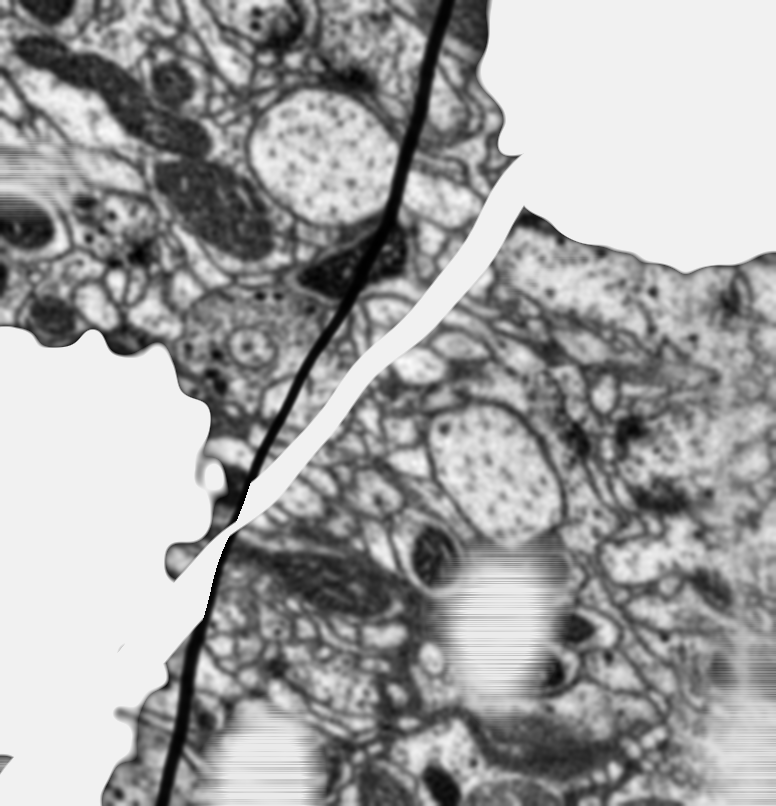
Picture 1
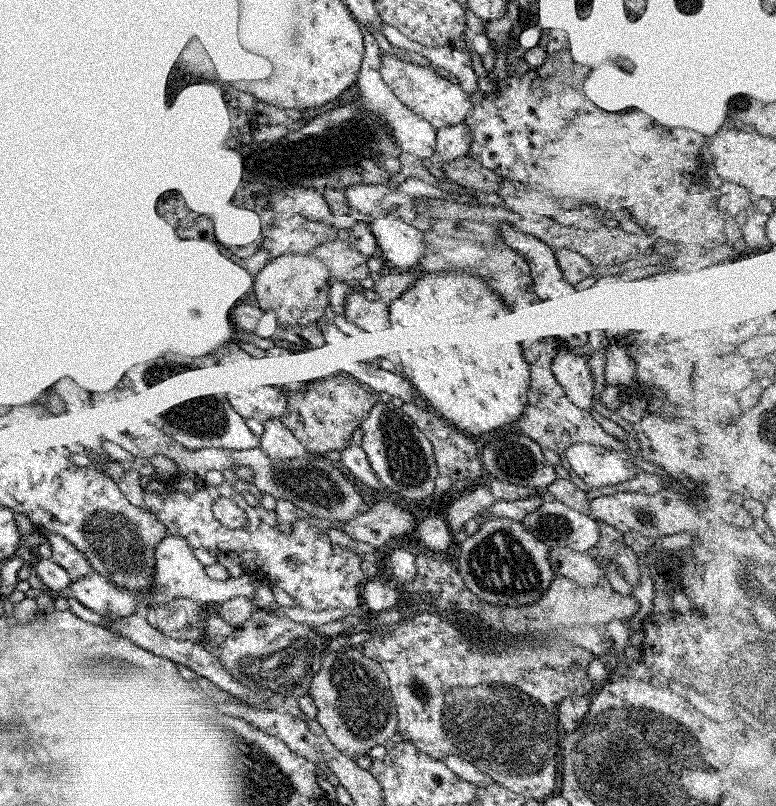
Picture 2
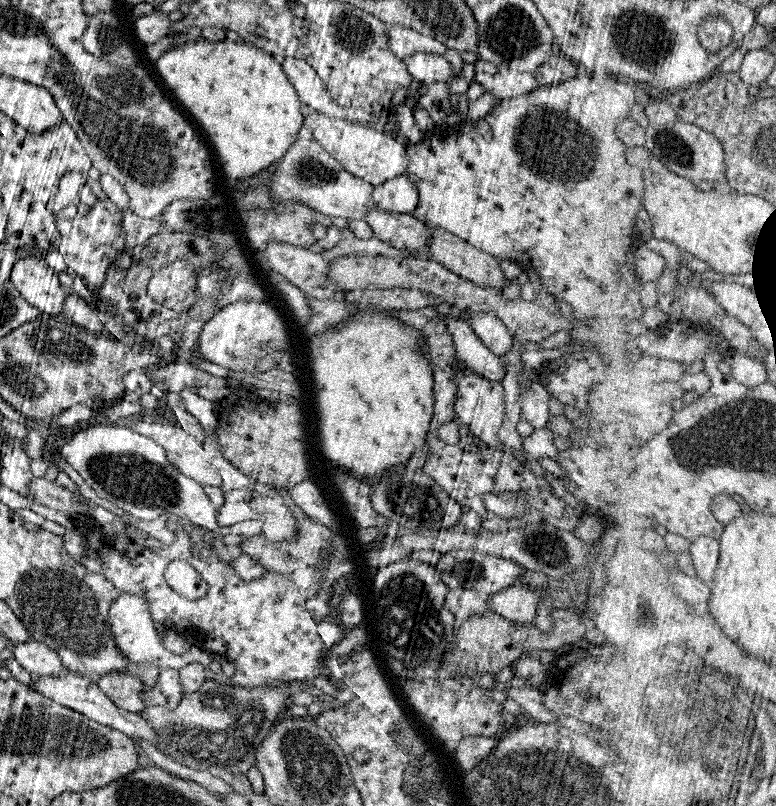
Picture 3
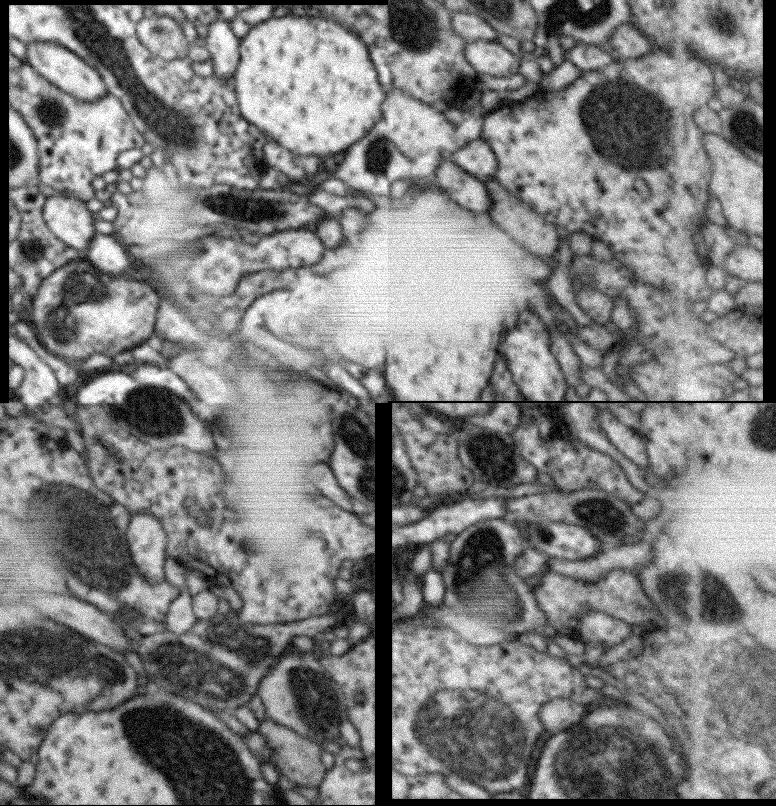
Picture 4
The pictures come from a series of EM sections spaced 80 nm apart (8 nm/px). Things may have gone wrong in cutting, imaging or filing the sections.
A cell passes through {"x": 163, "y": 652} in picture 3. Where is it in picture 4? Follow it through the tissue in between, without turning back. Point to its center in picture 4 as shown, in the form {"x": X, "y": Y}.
{"x": 145, "y": 535}

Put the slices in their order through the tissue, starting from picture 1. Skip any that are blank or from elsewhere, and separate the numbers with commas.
1, 2, 3, 4

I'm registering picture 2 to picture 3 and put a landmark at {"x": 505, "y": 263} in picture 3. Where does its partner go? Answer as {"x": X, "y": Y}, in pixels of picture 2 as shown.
{"x": 561, "y": 200}

